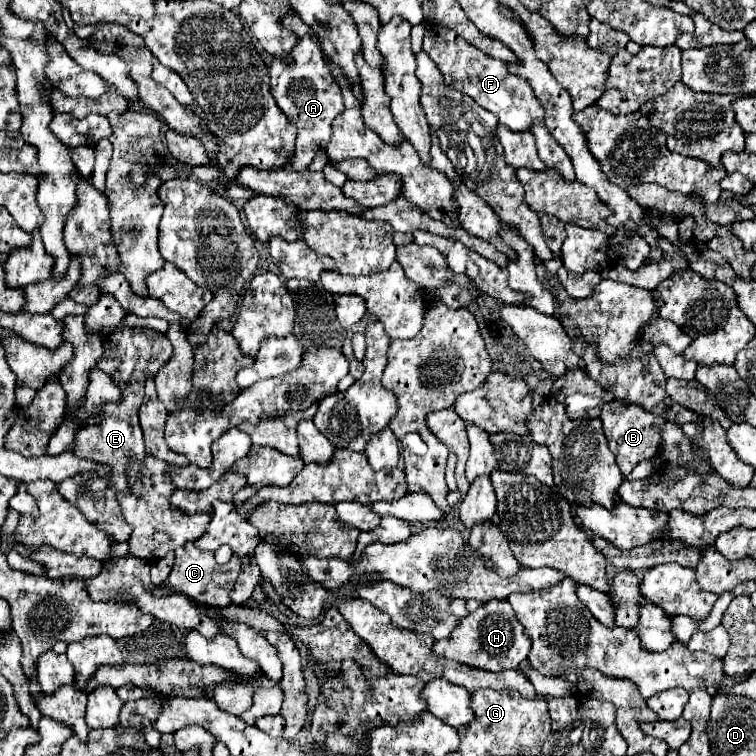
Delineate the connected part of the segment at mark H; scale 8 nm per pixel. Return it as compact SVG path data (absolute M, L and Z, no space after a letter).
M491 599L491 603L481 603L477 611L463 617L457 625L457 631L453 631L449 639L435 641L433 651L439 657L447 657L475 669L503 671L503 669L517 669L527 659L531 643L529 637L525 635L525 629L521 629L515 611L509 607L509 601Z

